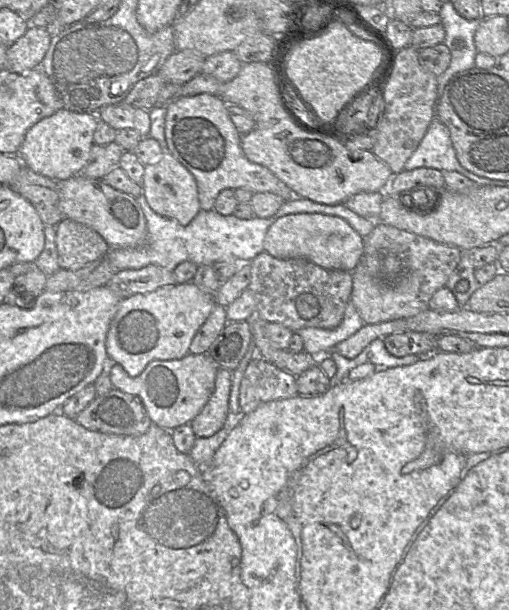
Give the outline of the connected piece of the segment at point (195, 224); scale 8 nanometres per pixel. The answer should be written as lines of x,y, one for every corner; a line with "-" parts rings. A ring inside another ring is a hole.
142,188
142,193
137,197
137,201
141,206
141,209
144,213
145,219
146,219
146,224
147,224
147,236
146,236
146,241
144,242
143,245
138,246
138,247
133,247
133,248
111,248
107,254
107,256
105,258
107,258
107,260
110,262
110,264
112,265
113,268
115,268
115,272
119,272
122,270
126,270
126,269
140,269
142,267
145,267
147,265
160,265
165,267
166,269
169,270
174,270
177,265
179,265
180,263
184,262
184,261
190,261
194,264
196,264
198,267
202,266
202,265
213,265
216,262
234,262
237,264
250,264
251,261
261,252
264,251
264,239
265,239
265,235
267,230
269,229
269,227
279,218
289,215
291,213
286,213
286,214
282,214
282,213
275,213
273,216
268,217
268,218
259,218
259,217
253,217
251,219
239,219
237,217
235,217
234,215
221,215
218,212
216,212
215,210
209,210
209,211
205,211
205,210
200,210
198,212
198,214
193,218
193,220
187,224
187,225
182,225
180,224
177,220
175,219
169,219
166,217
163,217
159,214
157,214
156,212
154,212
151,207
148,205
147,200
145,198
145,195
143,194
143,188

